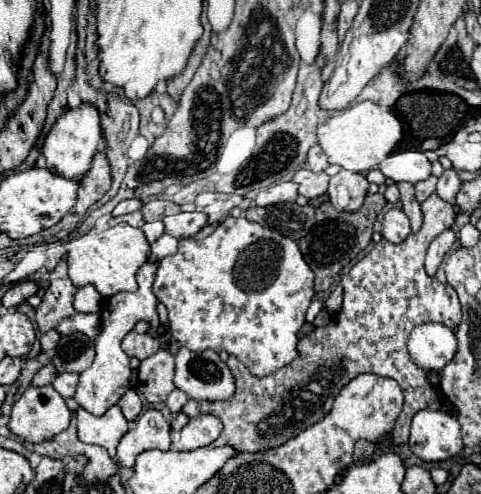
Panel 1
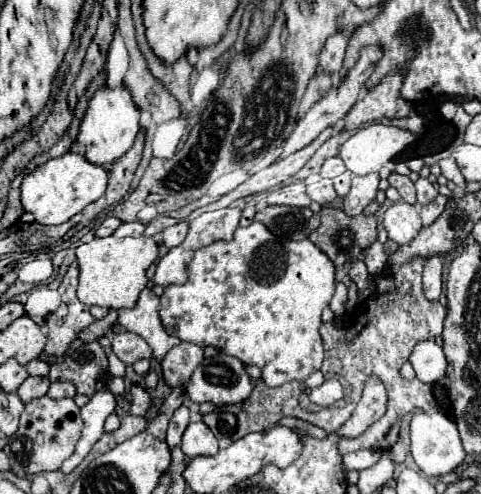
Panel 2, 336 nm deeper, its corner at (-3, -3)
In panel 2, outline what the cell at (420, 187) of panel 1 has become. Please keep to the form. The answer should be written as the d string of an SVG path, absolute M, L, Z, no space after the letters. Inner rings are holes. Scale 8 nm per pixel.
M419 177L419 181L417 181L417 201L415 201L415 203L427 205L427 203L431 203L437 195L439 195L439 193L437 193L437 187L435 187L429 179Z

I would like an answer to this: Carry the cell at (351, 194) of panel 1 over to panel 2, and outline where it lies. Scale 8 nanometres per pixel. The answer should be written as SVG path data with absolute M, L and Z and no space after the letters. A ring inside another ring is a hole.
M369 173L363 177L355 177L349 193L345 195L345 213L347 215L357 215L361 213L377 195L377 185L379 185L379 175Z

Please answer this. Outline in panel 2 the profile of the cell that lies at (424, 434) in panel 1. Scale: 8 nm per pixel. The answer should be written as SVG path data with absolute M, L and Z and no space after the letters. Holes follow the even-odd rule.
M415 413L411 421L411 455L417 467L429 477L441 477L451 473L465 459L465 449L461 445L461 437L457 425L447 419L443 413Z

